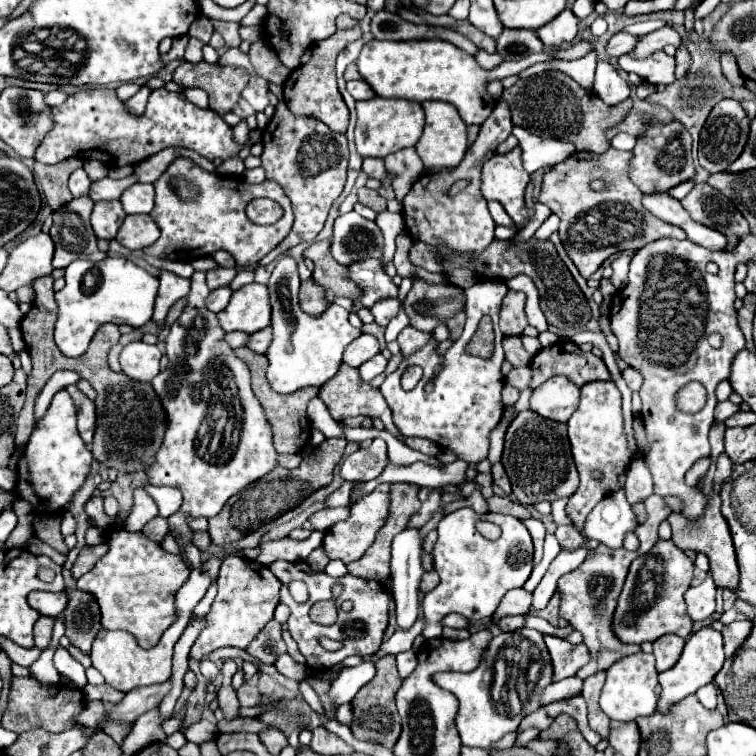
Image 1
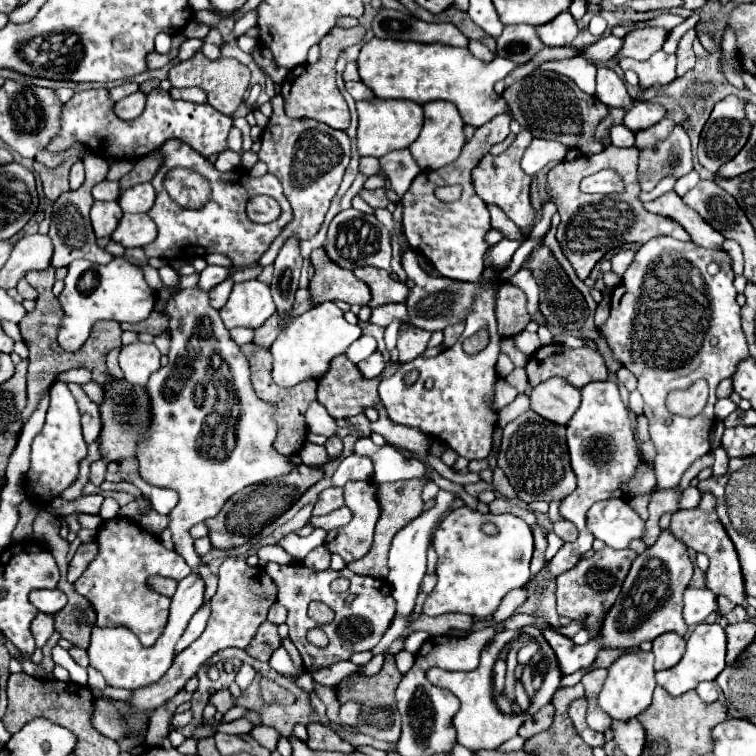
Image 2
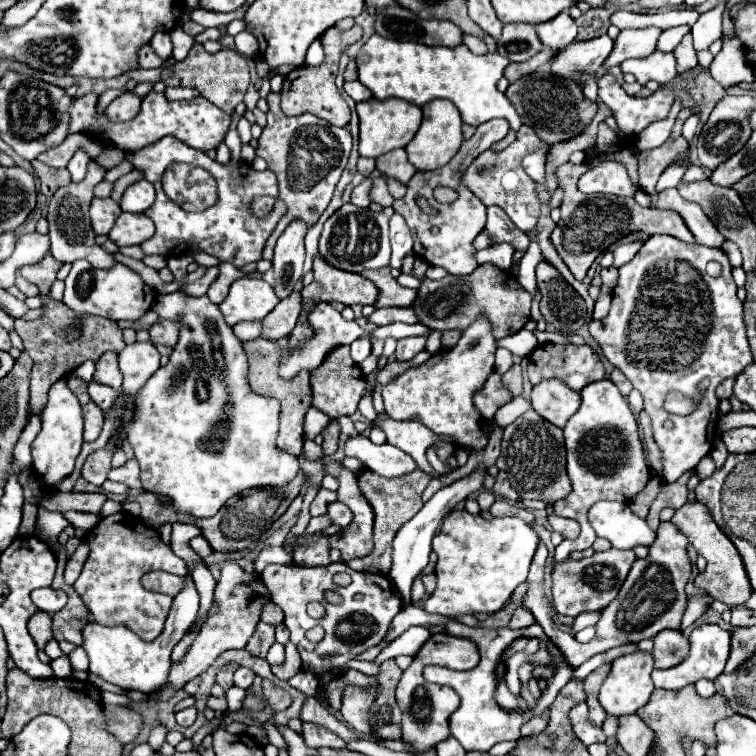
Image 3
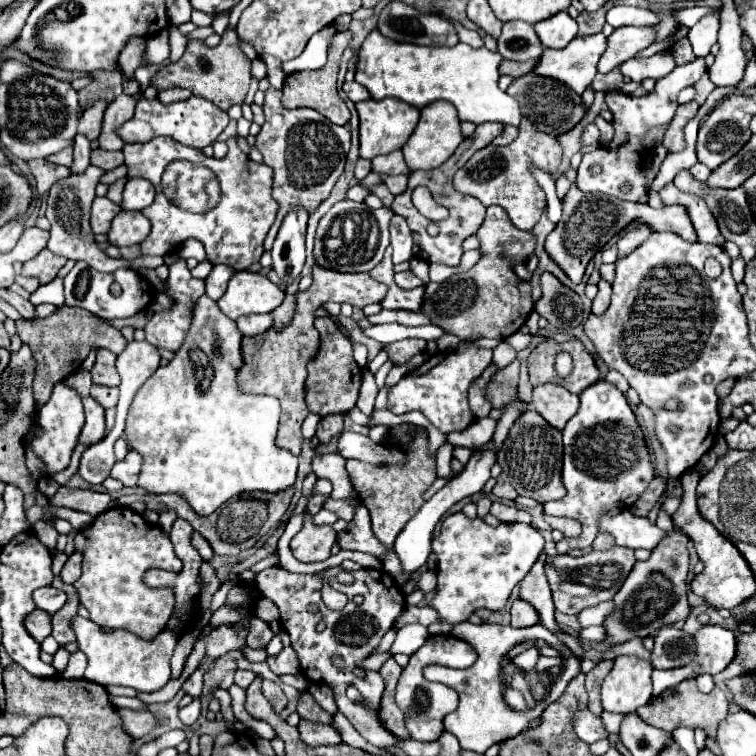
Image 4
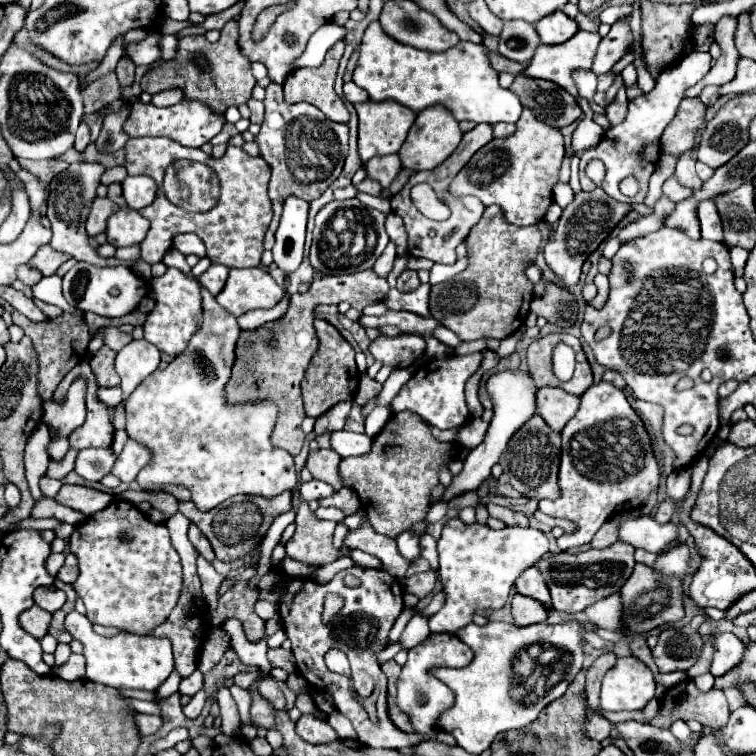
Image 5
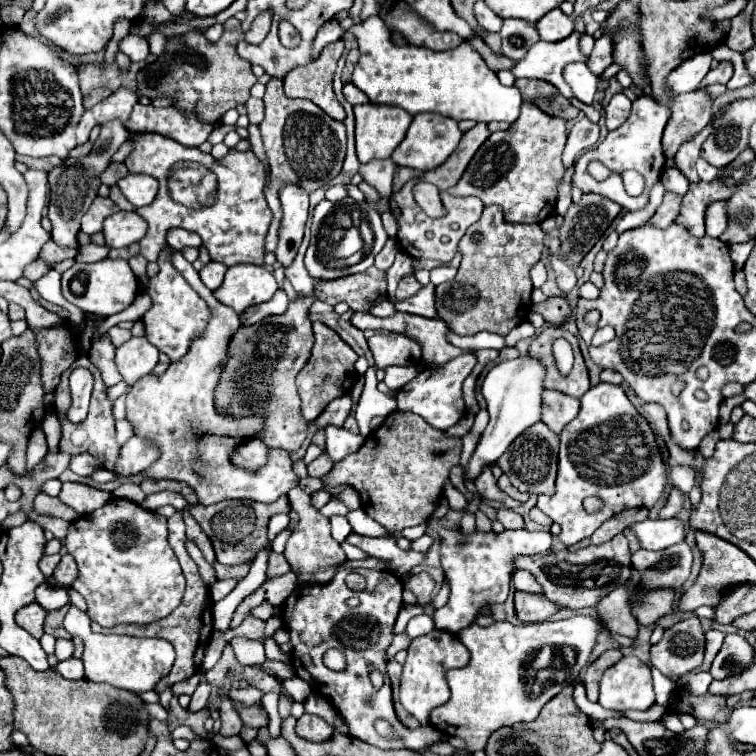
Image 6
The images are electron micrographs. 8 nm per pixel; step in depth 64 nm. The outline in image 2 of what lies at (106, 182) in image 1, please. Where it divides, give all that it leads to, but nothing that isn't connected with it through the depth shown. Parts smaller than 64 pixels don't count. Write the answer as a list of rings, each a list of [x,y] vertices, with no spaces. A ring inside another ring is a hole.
[[[102,180],[92,188],[94,200],[118,200],[120,196],[120,182],[110,182]]]

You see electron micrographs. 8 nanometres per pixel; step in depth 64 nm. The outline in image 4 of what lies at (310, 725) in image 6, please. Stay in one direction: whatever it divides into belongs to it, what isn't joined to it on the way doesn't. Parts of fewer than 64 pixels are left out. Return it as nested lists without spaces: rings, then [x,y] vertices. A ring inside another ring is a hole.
[[[300,720],[298,724],[300,736],[310,746],[336,746],[342,742],[342,736],[328,724],[316,724],[308,720]]]

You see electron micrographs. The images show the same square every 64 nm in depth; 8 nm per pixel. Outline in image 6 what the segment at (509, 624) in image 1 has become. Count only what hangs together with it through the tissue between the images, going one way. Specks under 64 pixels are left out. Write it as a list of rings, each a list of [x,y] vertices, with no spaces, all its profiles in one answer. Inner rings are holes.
[[[516,592],[514,594],[514,608],[516,608],[518,620],[522,620],[526,624],[544,622],[560,610],[546,596],[532,596],[528,592]]]

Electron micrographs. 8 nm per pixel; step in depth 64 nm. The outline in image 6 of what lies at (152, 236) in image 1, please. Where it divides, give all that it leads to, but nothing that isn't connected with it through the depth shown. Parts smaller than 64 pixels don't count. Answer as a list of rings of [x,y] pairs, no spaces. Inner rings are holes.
[[[116,212],[104,220],[104,236],[110,248],[126,248],[144,238],[148,224],[136,212]]]

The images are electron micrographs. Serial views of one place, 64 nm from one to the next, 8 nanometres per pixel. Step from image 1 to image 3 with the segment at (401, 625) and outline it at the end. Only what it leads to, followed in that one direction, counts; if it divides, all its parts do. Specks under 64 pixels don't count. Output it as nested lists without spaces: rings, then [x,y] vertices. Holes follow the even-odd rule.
[[[476,470],[476,472],[472,472],[470,476],[466,476],[466,478],[462,478],[462,480],[456,480],[454,484],[450,484],[450,486],[446,486],[446,488],[440,488],[440,490],[422,506],[422,510],[398,530],[398,534],[396,534],[394,542],[392,542],[392,568],[390,568],[388,578],[392,580],[394,590],[396,590],[396,596],[400,598],[402,606],[406,606],[406,604],[412,602],[412,596],[410,596],[412,584],[414,584],[414,580],[422,574],[422,570],[424,570],[426,564],[428,564],[428,556],[430,556],[430,552],[432,552],[432,538],[434,538],[440,522],[444,520],[444,516],[446,516],[460,500],[466,500],[468,494],[472,494],[474,490],[478,490],[478,488],[484,484],[484,474],[486,474],[486,470]]]

